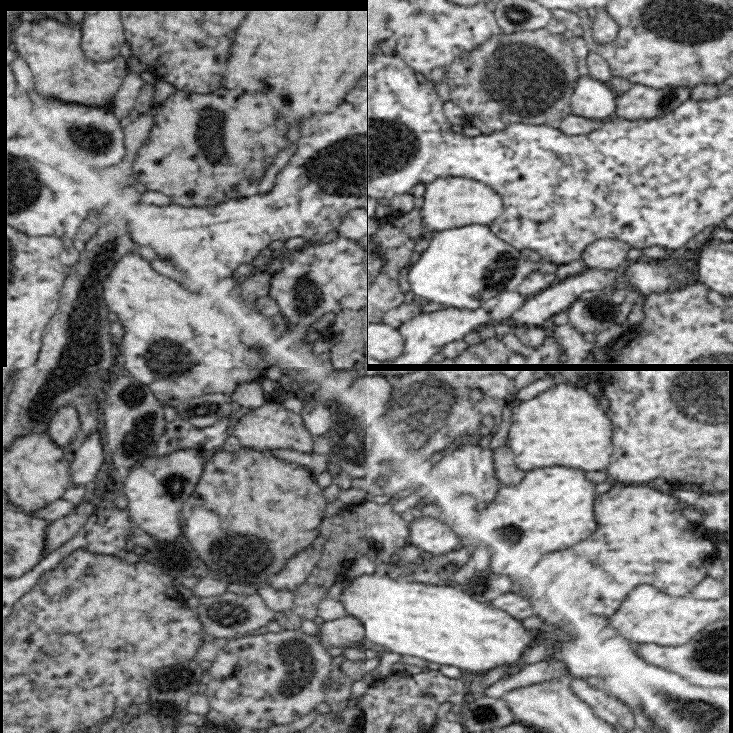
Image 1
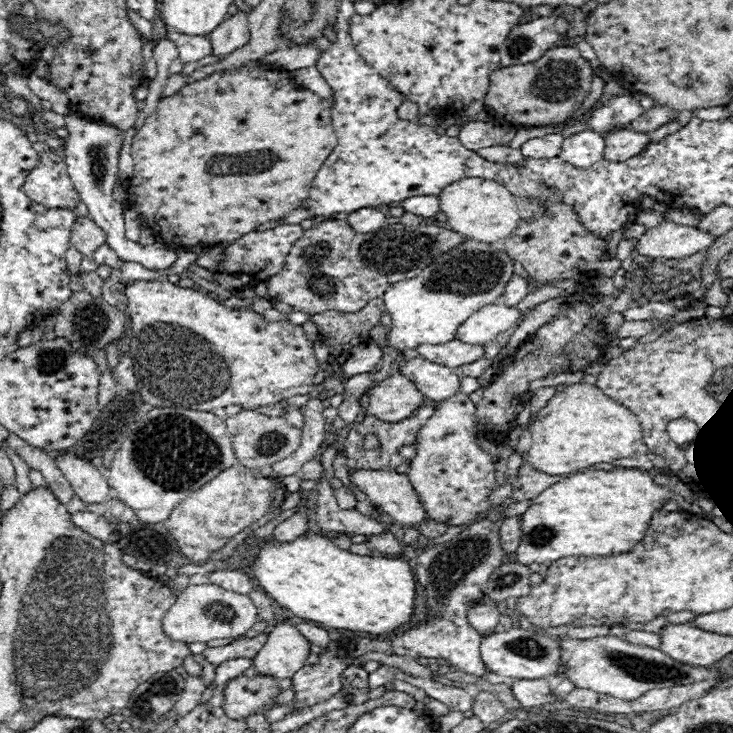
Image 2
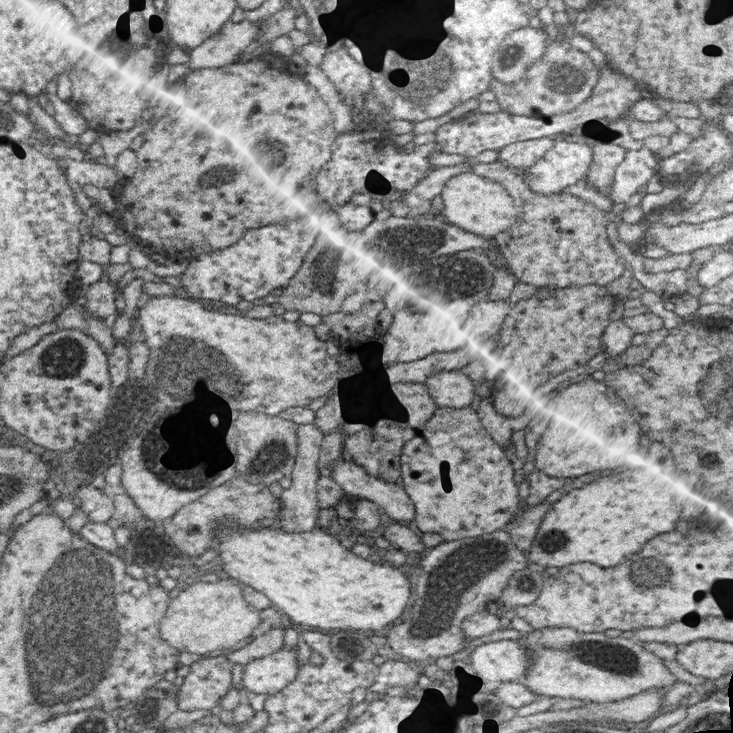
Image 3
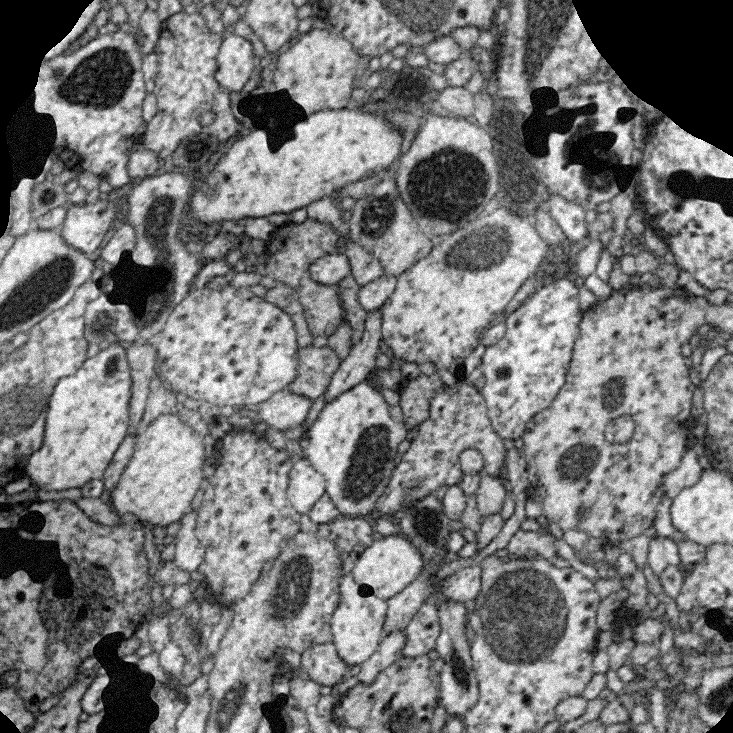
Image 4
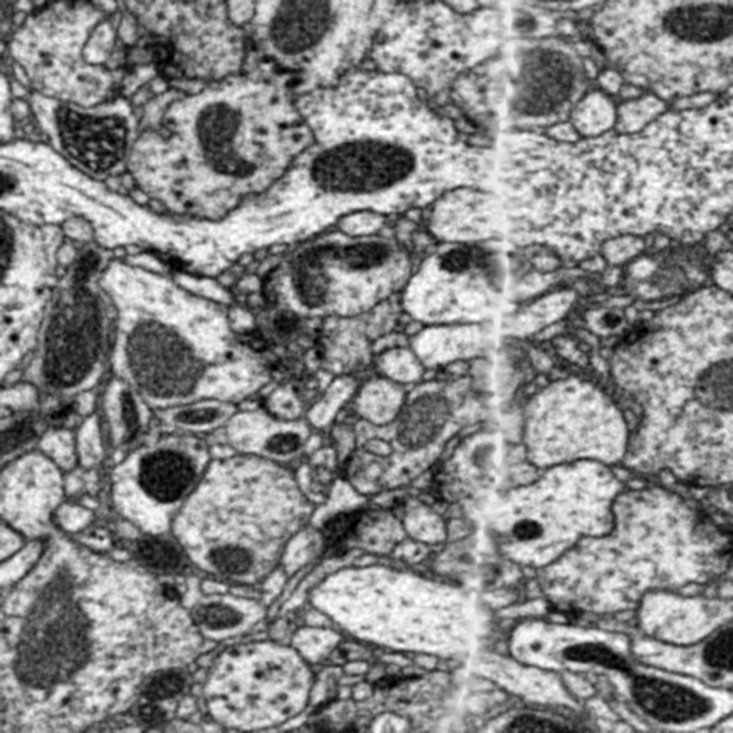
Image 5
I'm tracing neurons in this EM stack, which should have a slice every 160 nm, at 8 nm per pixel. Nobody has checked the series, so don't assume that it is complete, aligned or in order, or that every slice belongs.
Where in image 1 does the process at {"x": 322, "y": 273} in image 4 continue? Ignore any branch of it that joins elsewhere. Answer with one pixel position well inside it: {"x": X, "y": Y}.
{"x": 430, "y": 535}

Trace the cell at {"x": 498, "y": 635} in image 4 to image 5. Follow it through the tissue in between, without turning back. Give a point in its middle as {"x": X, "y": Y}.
{"x": 429, "y": 42}

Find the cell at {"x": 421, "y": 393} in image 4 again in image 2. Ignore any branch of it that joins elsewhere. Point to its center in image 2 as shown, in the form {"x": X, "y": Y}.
{"x": 341, "y": 331}

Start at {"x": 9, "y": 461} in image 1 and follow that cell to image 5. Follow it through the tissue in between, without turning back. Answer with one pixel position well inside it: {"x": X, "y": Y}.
{"x": 69, "y": 647}

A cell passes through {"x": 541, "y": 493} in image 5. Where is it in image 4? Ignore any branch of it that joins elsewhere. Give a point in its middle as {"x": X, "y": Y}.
{"x": 85, "y": 422}

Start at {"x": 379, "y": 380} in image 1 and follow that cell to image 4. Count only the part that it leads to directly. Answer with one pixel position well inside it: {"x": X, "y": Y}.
{"x": 316, "y": 365}

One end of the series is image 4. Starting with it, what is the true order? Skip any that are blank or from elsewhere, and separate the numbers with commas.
4, 3, 2, 5, 1

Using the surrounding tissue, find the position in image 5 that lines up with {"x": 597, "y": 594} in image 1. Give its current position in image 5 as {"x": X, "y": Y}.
{"x": 607, "y": 589}

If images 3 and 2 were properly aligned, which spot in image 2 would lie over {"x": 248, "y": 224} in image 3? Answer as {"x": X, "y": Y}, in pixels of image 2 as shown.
{"x": 243, "y": 221}

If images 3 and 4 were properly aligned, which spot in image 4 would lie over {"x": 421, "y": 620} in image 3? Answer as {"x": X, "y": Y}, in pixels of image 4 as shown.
{"x": 159, "y": 219}

